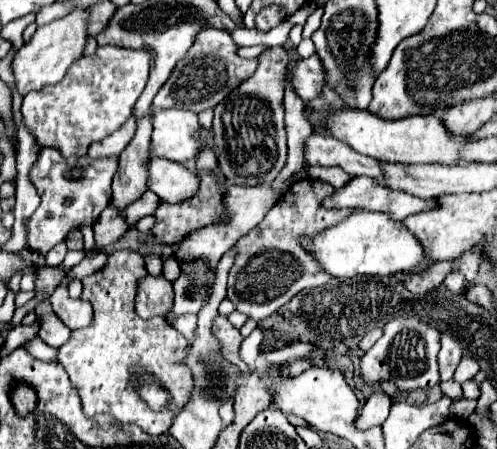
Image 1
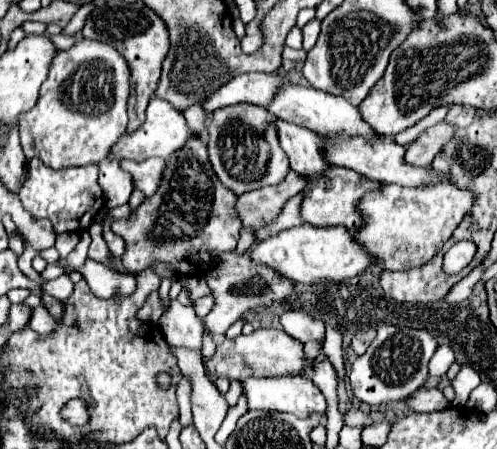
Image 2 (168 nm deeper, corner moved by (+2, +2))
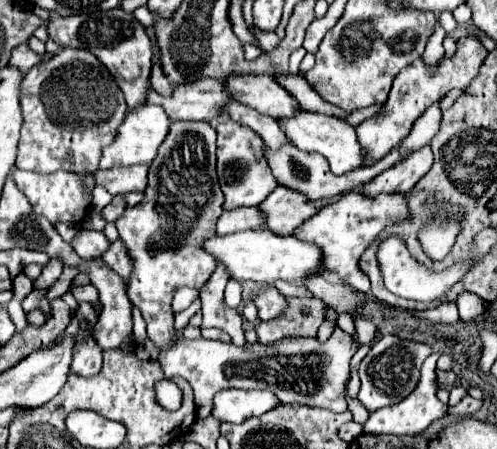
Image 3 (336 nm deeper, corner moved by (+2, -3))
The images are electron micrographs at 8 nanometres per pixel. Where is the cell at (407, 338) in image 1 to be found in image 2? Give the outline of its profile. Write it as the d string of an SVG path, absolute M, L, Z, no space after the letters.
M384 324L378 328L376 340L352 364L350 386L358 400L378 406L392 400L404 400L408 394L420 390L428 382L428 360L432 358L438 342L428 330Z

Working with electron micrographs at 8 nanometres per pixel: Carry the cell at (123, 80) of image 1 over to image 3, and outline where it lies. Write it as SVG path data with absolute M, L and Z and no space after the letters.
M62 49L52 59L34 65L28 71L28 75L22 79L20 109L24 123L18 143L18 159L16 159L18 169L38 171L38 173L54 173L58 169L72 173L94 173L98 169L102 147L106 147L106 143L114 139L114 131L118 129L118 123L122 123L126 115L126 101L122 97L120 87L106 73L102 63L98 63L98 59L90 55L90 51Z

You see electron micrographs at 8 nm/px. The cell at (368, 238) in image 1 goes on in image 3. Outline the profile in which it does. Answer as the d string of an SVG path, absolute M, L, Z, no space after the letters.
M240 231L232 235L214 235L202 241L202 249L210 253L220 265L228 269L230 279L250 279L256 283L274 283L276 279L288 283L302 283L314 271L320 271L322 255L312 243L302 243L294 237L270 235L270 231Z

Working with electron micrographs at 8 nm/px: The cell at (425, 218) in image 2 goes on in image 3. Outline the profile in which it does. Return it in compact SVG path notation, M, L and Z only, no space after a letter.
M348 193L348 195L342 195L338 201L324 205L318 213L308 217L302 225L298 225L292 231L292 237L304 243L314 243L322 253L322 267L326 271L340 275L340 279L346 281L352 289L368 293L370 279L361 270L358 259L362 251L376 239L376 235L386 225L392 225L406 215L408 215L408 207L406 207L404 195L380 195L376 199L368 199L360 193Z

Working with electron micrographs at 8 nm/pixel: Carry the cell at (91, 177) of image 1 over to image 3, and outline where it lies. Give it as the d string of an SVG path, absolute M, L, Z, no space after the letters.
M14 167L12 179L14 179L16 187L28 197L32 211L48 217L48 221L52 225L56 225L58 221L80 225L90 209L92 189L94 189L92 175L78 175L78 173L70 173L70 171L54 171L54 173L42 175L42 173L32 173L32 171L20 171Z

